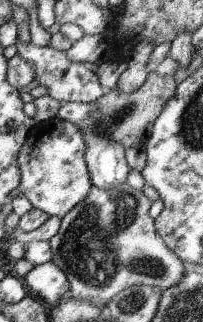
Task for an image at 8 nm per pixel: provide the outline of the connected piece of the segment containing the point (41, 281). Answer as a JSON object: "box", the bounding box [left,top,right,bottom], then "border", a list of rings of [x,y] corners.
{"box":[22,261,68,306],"border":[[[51,261],[34,266],[23,276],[22,282],[27,293],[39,298],[41,302],[54,306],[68,292],[65,274]]]}

